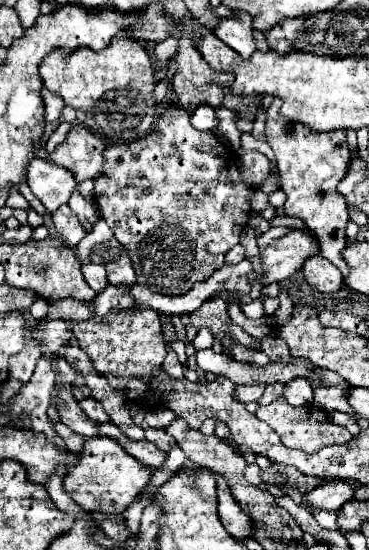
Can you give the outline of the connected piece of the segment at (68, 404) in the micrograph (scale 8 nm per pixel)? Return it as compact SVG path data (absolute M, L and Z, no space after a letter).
M70 386L58 388L58 394L54 398L54 406L60 414L60 422L64 422L68 428L72 428L74 432L78 432L84 438L96 436L96 424L90 422L90 418L82 412Z

